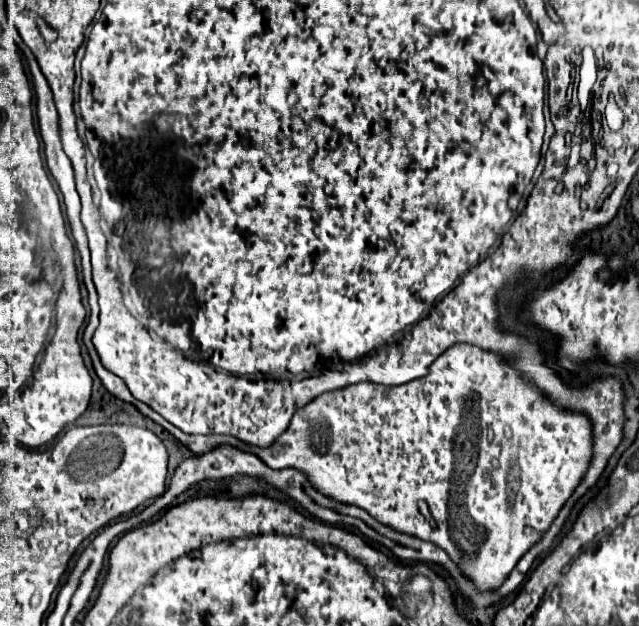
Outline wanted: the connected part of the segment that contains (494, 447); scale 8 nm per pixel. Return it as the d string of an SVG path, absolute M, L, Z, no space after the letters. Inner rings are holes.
M20 37L20 43L16 43L20 48L23 56L29 64L29 70L31 70L31 76L33 82L35 82L35 92L37 92L37 118L39 118L39 132L41 132L41 138L43 138L43 144L45 144L45 156L47 156L47 166L53 174L53 178L57 180L59 184L59 190L63 192L63 200L65 200L65 210L67 210L67 220L69 220L69 226L71 226L71 232L73 232L73 238L75 238L75 244L77 244L77 250L81 254L81 266L83 266L83 280L85 280L85 286L87 286L88 292L88 305L90 308L90 315L87 322L87 330L84 330L83 343L87 346L89 355L91 357L93 368L97 372L97 376L101 378L103 386L117 398L121 398L123 402L129 402L133 406L137 406L137 410L141 414L145 414L147 418L151 418L153 422L161 424L167 432L171 432L181 444L185 444L193 454L205 454L209 448L215 448L219 444L231 444L235 448L241 448L245 452L253 452L257 454L269 468L275 468L275 470L281 470L281 468L299 468L303 472L307 472L313 480L313 484L327 496L333 496L335 500L341 500L341 502L347 502L347 504L357 504L361 508L365 508L369 514L373 514L379 522L387 524L387 526L393 526L395 530L399 532L405 532L405 534L415 534L423 540L431 540L433 544L441 546L449 556L455 558L455 562L461 566L461 570L473 578L473 582L481 588L481 590L489 590L489 588L497 588L505 578L507 574L513 570L513 566L517 564L517 560L527 552L527 548L531 548L533 544L537 544L537 540L543 536L545 528L549 528L549 520L557 516L557 512L561 510L561 504L565 504L565 500L573 494L573 488L579 484L581 480L581 474L585 474L585 468L591 460L591 450L593 450L593 436L591 436L591 422L587 416L581 416L577 412L567 412L567 410L561 410L557 408L555 404L551 404L545 396L541 396L537 392L537 388L533 388L529 382L525 382L517 370L513 370L507 362L503 364L503 360L497 356L497 354L489 354L489 352L483 352L479 348L471 348L469 344L455 344L451 346L449 350L445 350L429 368L429 374L423 376L423 378L417 378L413 382L407 382L407 384L401 384L401 386L383 386L383 384L375 384L375 382L359 382L359 384L351 384L347 386L345 390L333 390L333 392L325 392L321 396L317 396L313 402L305 404L303 408L299 408L299 412L293 414L291 418L291 424L289 428L269 446L269 448L259 448L259 446L251 446L251 444L245 444L233 436L223 436L223 434L209 434L209 436L201 436L201 434L185 434L181 432L179 428L175 428L173 424L169 424L165 418L161 418L155 410L151 410L147 404L135 400L127 388L127 384L111 374L107 368L103 368L103 364L99 362L99 356L95 352L95 346L91 344L91 336L93 332L97 330L97 316L99 316L99 304L97 304L97 292L95 292L95 286L93 286L93 280L91 280L91 262L89 262L89 246L87 246L87 236L85 236L85 228L79 220L79 210L81 210L81 204L79 204L79 194L75 190L75 180L73 180L73 166L71 166L71 160L67 158L67 154L63 152L63 146L61 146L61 136L59 136L59 114L57 114L57 108L55 108L55 102L53 100L53 94L45 76L39 67L39 64L23 43Z

